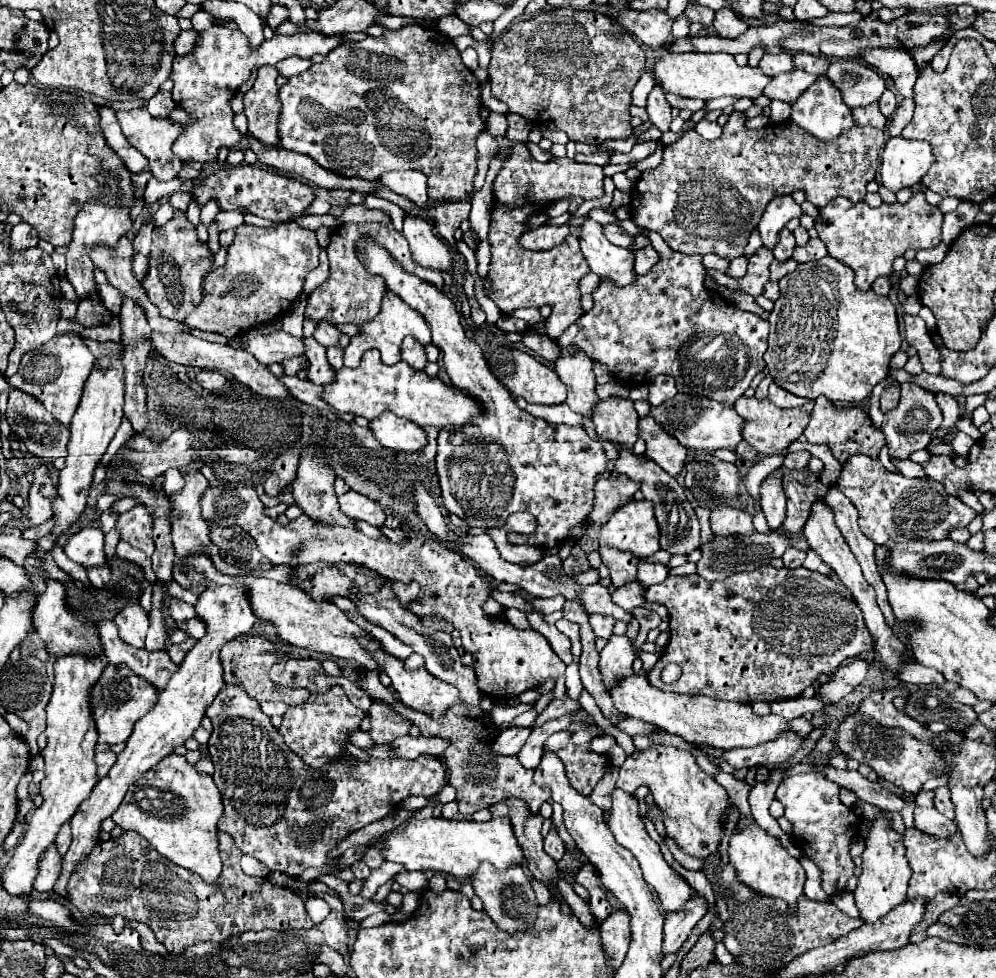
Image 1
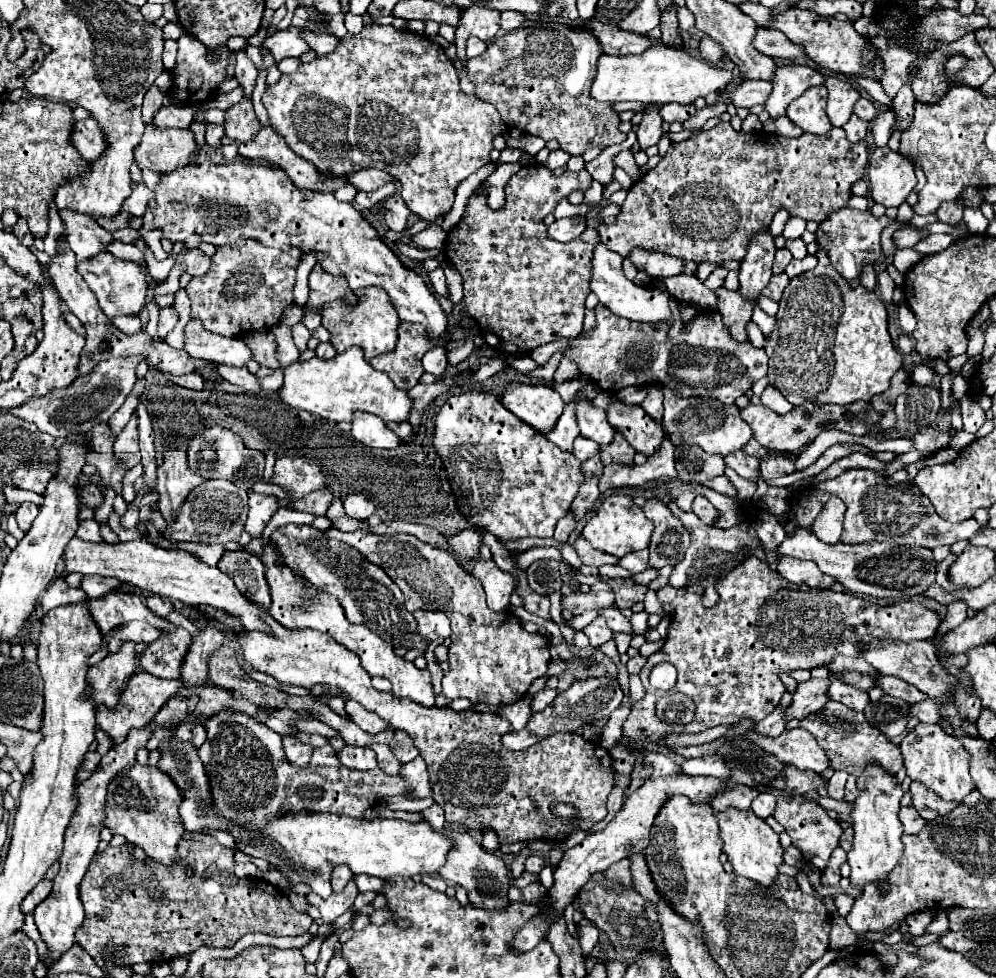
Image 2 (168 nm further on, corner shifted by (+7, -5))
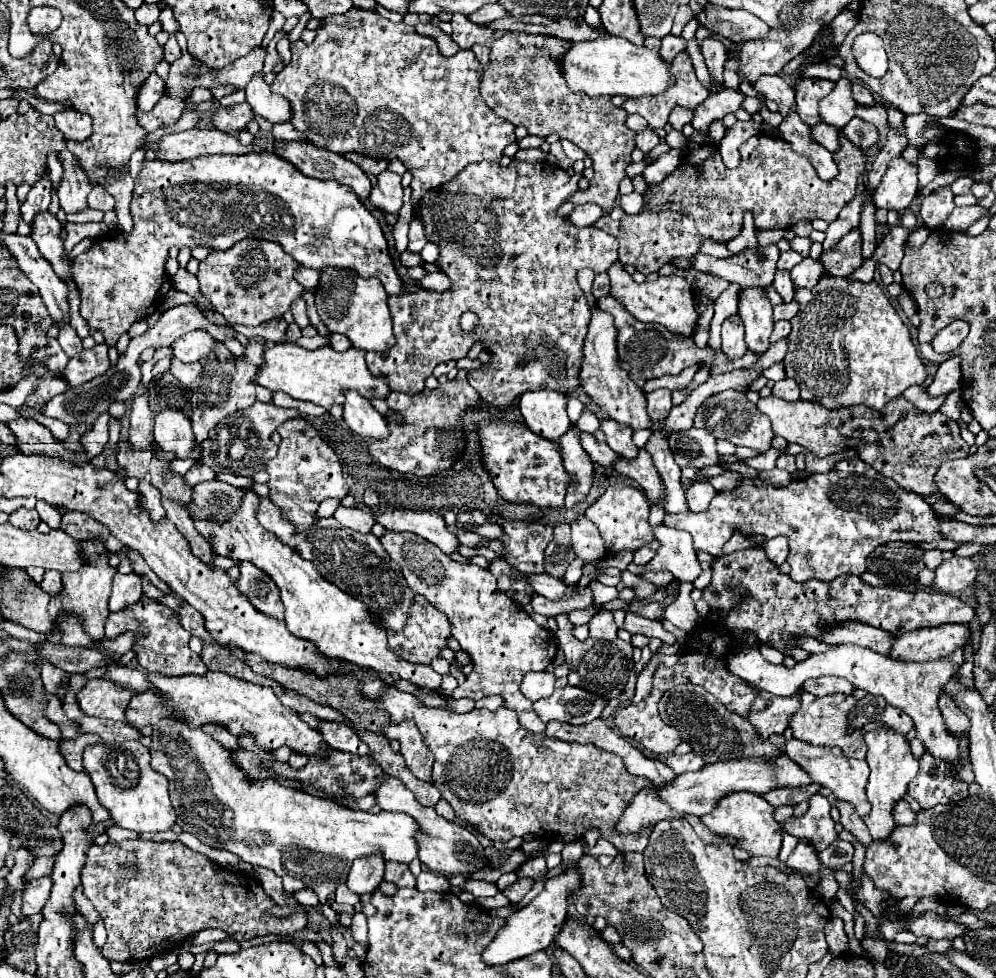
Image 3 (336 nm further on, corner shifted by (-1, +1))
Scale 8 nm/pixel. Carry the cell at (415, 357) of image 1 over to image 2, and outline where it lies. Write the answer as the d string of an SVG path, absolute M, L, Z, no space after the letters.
M530 163L530 165L524 165L506 183L506 187L504 187L506 207L500 209L500 211L492 211L486 205L488 191L486 191L484 185L478 185L474 189L474 193L470 195L468 203L466 203L466 209L464 209L464 215L462 215L460 223L454 225L452 231L448 233L446 249L444 249L446 259L462 275L462 285L464 285L462 303L452 307L454 323L448 325L444 335L432 339L432 337L428 337L428 333L424 329L408 329L408 323L400 321L398 323L396 349L386 353L386 355L378 355L378 357L370 359L368 363L374 369L384 371L394 381L394 385L398 389L410 391L424 373L424 367L422 367L424 353L434 349L434 347L446 347L446 343L454 335L454 327L462 319L462 311L466 311L478 323L484 341L500 355L522 355L522 353L532 351L534 347L540 347L544 343L578 337L580 331L582 331L582 319L584 319L584 311L586 311L584 301L586 301L586 295L590 293L592 253L601 240L598 232L589 227L578 237L578 240L561 243L550 239L548 231L546 231L546 225L544 225L544 217L554 211L556 203L562 197L568 197L576 189L586 191L590 187L590 183L592 183L592 177L588 175L586 169L582 169L578 173L572 173L572 171L566 169L560 177L554 177L552 171L546 169L544 165Z

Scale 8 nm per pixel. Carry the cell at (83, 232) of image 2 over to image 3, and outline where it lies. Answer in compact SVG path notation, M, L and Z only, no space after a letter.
M60 155L58 159L62 161L62 167L64 167L62 185L58 189L60 207L66 213L78 213L78 211L90 209L88 207L88 193L92 191L92 185L86 179L86 175L82 173L76 157L74 155Z

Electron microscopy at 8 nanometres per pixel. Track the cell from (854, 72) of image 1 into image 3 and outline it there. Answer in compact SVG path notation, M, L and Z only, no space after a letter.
M842 77L836 81L834 91L820 101L822 121L832 127L844 127L856 113L856 101L850 89L852 81Z

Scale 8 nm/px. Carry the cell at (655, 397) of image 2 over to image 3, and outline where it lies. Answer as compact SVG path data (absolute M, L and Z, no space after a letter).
M656 389L648 393L646 399L648 399L648 415L652 417L652 421L662 421L668 417L672 409L672 399L668 389Z

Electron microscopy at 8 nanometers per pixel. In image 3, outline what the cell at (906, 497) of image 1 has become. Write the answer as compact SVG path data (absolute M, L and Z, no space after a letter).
M846 459L836 463L836 467L830 473L814 473L808 477L808 481L793 481L787 487L772 487L762 483L760 479L744 479L738 489L732 491L720 491L710 507L704 513L678 513L678 515L666 515L664 523L676 529L684 529L692 533L694 547L698 551L706 551L710 555L720 555L724 543L730 539L732 529L740 529L744 535L764 535L766 539L772 539L776 535L786 535L790 541L790 577L794 581L808 581L808 579L820 579L820 581L834 581L834 577L852 573L862 575L866 571L866 555L874 551L878 545L890 543L890 541L910 541L910 543L930 543L946 539L940 531L940 523L944 519L930 509L930 503L918 493L910 493L906 489L900 489L896 481L890 481L888 477L882 477L876 469L866 465L858 459Z

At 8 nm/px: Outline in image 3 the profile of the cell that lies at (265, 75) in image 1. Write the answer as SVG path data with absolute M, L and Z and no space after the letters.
M244 101L240 105L234 105L234 107L226 107L226 109L218 109L214 115L212 115L212 125L224 133L230 133L230 131L242 131L246 129L248 121L254 119L254 111L250 109L250 105Z

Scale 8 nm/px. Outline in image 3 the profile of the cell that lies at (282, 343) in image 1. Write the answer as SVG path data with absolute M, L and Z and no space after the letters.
M196 329L182 335L176 343L172 343L172 349L174 349L174 357L178 357L180 361L194 363L194 361L206 359L212 353L216 343L218 341L208 331Z

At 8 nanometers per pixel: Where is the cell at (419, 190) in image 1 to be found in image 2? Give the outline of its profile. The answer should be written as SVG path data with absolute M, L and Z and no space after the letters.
M374 167L352 171L352 173L346 175L346 179L358 191L374 191L374 189L378 189L378 187L382 187L382 185L392 181L392 177L386 171L380 171L380 169L374 169Z

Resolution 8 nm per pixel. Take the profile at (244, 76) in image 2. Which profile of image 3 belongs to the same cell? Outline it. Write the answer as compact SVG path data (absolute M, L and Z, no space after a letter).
M260 73L252 77L252 81L246 85L246 101L254 109L256 115L264 117L270 123L280 123L290 119L290 103L282 97L270 91L270 85L264 81Z

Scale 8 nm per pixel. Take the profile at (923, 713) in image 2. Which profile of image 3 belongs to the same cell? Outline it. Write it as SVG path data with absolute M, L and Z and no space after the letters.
M890 705L882 713L881 722L904 735L914 727L913 720L905 712Z

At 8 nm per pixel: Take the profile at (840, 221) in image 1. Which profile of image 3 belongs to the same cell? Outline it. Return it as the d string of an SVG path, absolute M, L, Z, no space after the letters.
M852 229L840 243L836 249L828 251L824 257L820 259L826 273L830 275L838 275L838 277L848 277L854 269L858 269L862 265L862 233L860 229Z

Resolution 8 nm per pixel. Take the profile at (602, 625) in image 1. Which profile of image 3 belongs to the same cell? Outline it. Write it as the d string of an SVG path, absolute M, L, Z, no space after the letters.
M602 609L600 613L596 613L592 617L592 621L588 623L590 627L590 637L592 639L602 639L602 641L614 641L616 639L616 623L614 623L614 617L610 611Z

